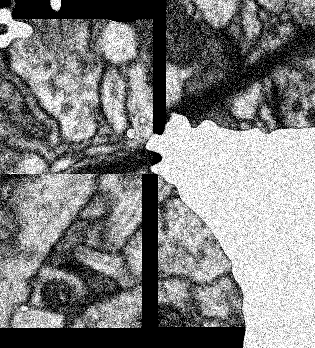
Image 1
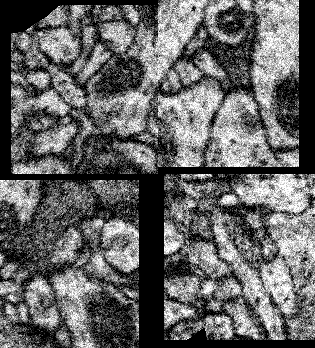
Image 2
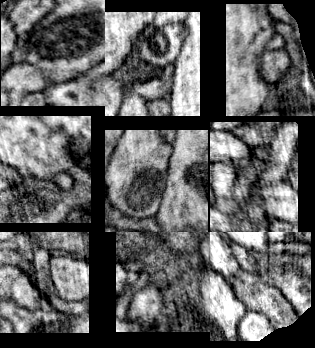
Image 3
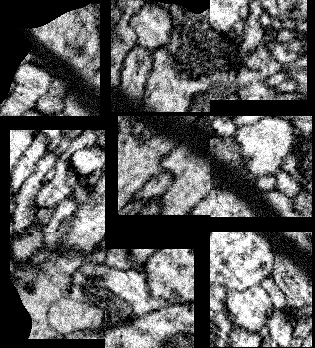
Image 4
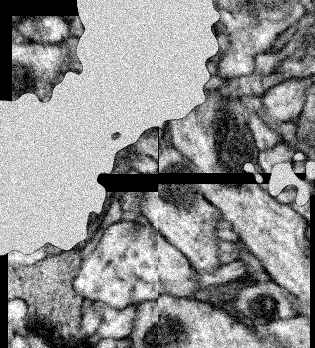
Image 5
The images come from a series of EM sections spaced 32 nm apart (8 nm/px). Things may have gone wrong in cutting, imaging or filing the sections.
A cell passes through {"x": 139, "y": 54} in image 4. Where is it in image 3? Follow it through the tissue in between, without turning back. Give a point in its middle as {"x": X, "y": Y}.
{"x": 220, "y": 256}

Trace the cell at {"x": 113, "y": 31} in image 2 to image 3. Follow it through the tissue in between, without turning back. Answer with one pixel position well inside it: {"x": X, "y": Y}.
{"x": 219, "y": 146}

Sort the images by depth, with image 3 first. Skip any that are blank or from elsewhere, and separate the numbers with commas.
3, 2, 5, 1, 4

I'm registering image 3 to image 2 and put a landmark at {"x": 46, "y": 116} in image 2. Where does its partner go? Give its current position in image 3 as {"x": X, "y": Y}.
{"x": 244, "y": 251}

